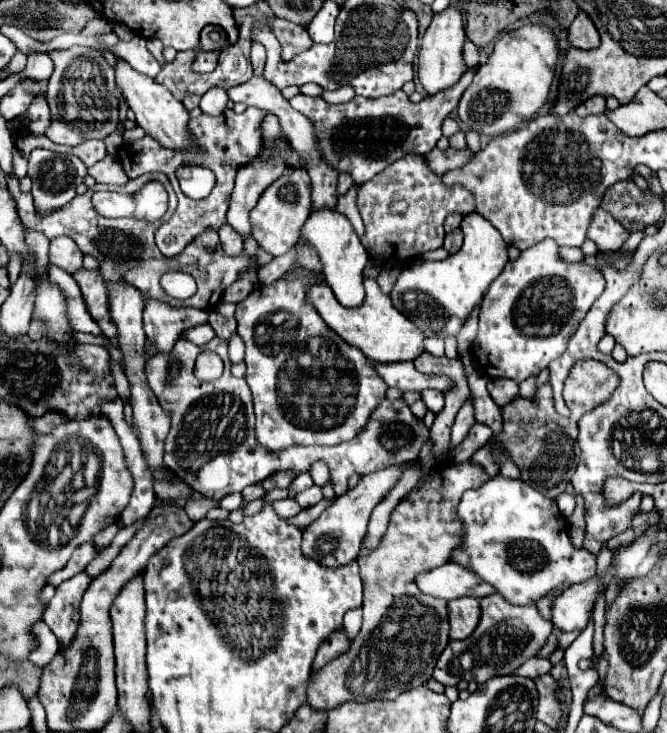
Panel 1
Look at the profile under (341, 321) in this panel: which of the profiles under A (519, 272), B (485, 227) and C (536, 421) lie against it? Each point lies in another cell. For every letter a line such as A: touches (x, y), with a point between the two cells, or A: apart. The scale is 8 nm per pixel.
A: apart
B: touches (405, 316)
C: apart

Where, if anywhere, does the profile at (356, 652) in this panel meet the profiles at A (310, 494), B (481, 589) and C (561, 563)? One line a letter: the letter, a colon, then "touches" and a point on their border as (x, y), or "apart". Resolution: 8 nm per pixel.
A: apart
B: touches (424, 592)
C: touches (459, 516)

